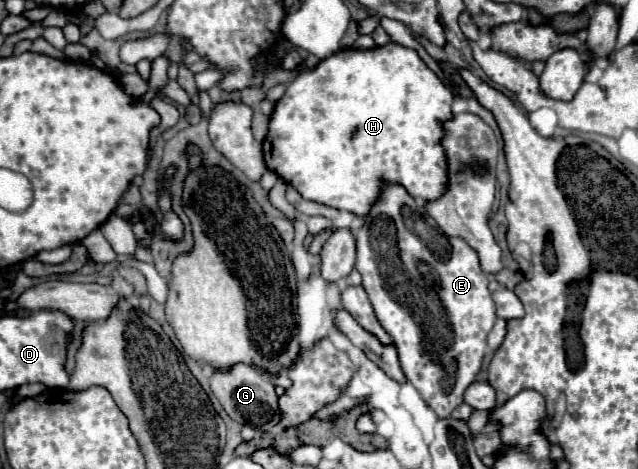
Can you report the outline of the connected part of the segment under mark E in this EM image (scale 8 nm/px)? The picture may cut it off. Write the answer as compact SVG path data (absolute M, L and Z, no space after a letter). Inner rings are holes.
M387 185L367 217L369 223L357 235L355 269L363 277L363 287L379 323L397 347L405 377L419 389L425 403L433 407L439 417L449 417L451 411L463 403L463 391L475 381L475 375L481 369L487 347L485 339L497 319L487 289L489 277L483 273L475 249L461 237L447 237L423 205L419 205L401 185ZM405 213L411 215L411 227L405 221Z

